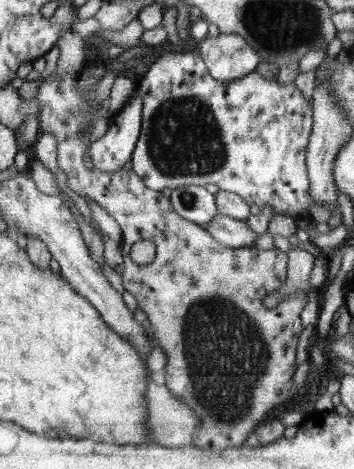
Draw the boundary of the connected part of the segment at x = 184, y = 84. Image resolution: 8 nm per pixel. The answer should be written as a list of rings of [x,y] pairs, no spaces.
[[[163,53],[163,55],[155,55],[155,59],[149,61],[149,69],[147,73],[139,79],[137,83],[137,93],[141,97],[141,131],[139,131],[139,141],[131,153],[131,171],[137,175],[137,179],[141,179],[141,183],[149,189],[149,191],[157,191],[161,193],[163,189],[181,189],[181,187],[205,187],[205,185],[215,185],[219,191],[229,191],[239,195],[243,201],[247,201],[247,205],[255,205],[257,209],[273,209],[277,215],[283,217],[297,217],[301,213],[309,213],[309,207],[313,205],[313,199],[309,195],[309,179],[307,179],[307,167],[305,167],[305,153],[307,153],[307,143],[309,143],[309,135],[311,135],[311,125],[313,125],[313,103],[307,105],[307,101],[303,101],[301,93],[295,89],[293,81],[291,83],[277,83],[277,81],[269,81],[263,79],[259,73],[249,73],[245,77],[239,77],[235,81],[215,81],[209,75],[209,69],[205,67],[205,61],[197,55],[197,53]]]

